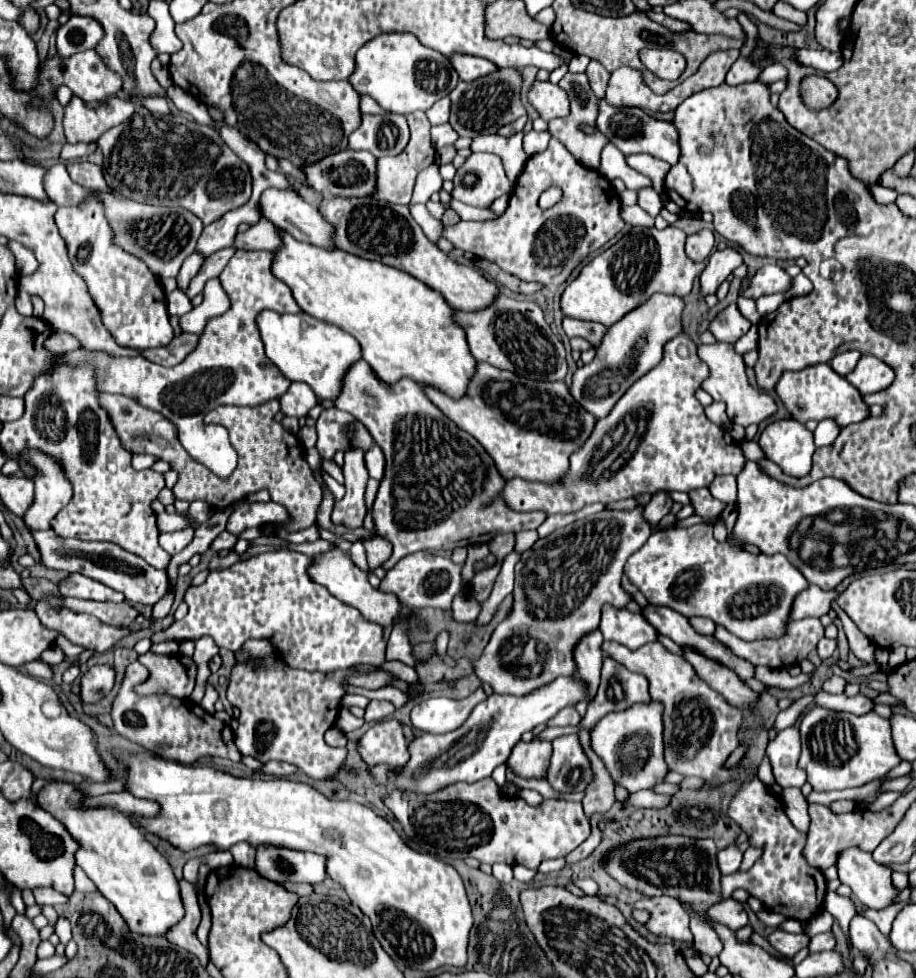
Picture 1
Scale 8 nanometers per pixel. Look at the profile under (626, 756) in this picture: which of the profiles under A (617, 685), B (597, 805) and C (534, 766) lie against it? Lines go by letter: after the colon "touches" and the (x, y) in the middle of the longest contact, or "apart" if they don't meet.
A: touches (618, 710)
B: touches (601, 759)
C: apart

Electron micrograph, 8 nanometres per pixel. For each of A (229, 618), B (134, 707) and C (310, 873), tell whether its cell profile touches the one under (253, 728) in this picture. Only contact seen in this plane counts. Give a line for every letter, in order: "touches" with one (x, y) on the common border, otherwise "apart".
A: touches (316, 670)
B: touches (236, 744)
C: apart

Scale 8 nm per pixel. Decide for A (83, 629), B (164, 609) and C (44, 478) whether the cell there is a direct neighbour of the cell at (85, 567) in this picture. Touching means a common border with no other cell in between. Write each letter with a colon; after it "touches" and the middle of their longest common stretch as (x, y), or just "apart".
A: apart
B: touches (162, 597)
C: touches (41, 530)

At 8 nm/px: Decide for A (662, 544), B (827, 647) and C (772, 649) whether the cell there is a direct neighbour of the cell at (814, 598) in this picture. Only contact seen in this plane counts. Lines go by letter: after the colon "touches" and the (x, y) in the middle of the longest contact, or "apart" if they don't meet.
A: touches (793, 601)
B: apart
C: touches (804, 617)

